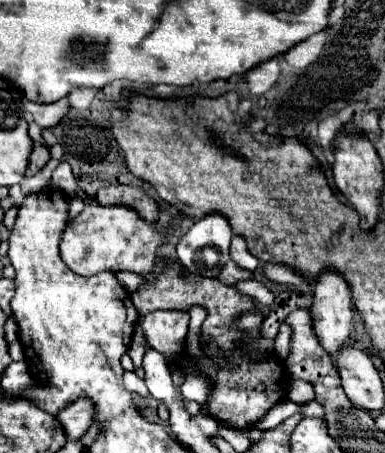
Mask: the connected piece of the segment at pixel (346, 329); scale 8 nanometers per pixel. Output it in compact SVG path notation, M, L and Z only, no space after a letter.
M330 270L324 272L322 276L318 276L318 282L314 284L314 304L312 304L312 324L314 324L314 334L320 342L320 346L330 354L336 356L350 338L350 330L352 330L352 296L350 296L350 288L346 284L346 280L342 280L342 276L338 276L338 272Z

